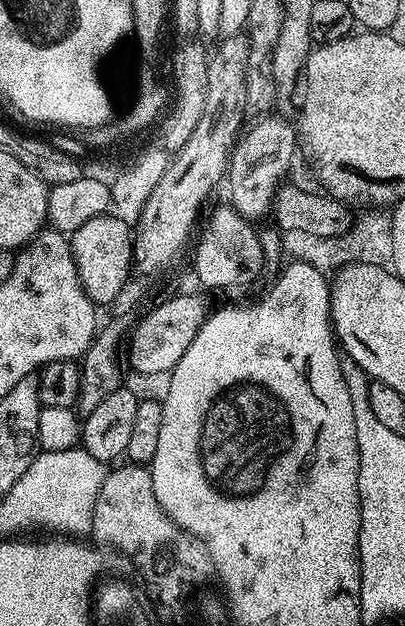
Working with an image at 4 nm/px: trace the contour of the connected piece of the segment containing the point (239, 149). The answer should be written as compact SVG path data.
M276 117L253 121L253 126L249 125L241 133L228 159L226 187L232 197L229 198L230 205L240 213L241 218L257 220L273 213L276 193L287 179L284 177L292 166L292 157L298 154L297 127Z

